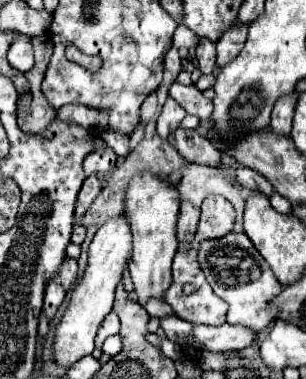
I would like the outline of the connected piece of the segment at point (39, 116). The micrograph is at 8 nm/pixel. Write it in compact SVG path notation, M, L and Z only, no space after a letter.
M41 88L33 90L33 102L29 106L21 106L21 102L17 104L17 124L27 134L41 134L55 118L55 114L57 108L47 104Z

